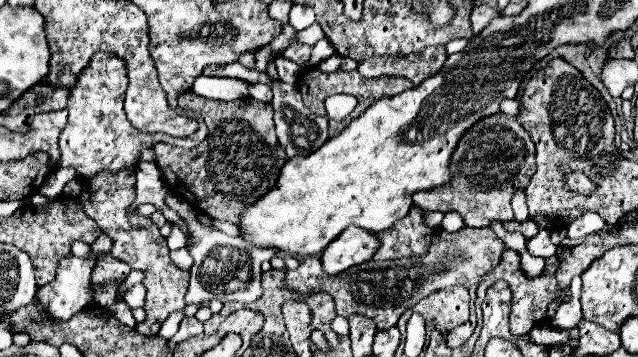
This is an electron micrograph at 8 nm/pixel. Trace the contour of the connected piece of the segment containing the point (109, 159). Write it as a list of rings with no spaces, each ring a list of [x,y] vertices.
[[[96,52],[88,66],[78,74],[68,98],[68,124],[60,132],[60,160],[58,168],[74,168],[78,178],[92,178],[102,170],[118,174],[124,168],[134,168],[142,150],[156,142],[168,142],[182,148],[194,148],[204,140],[206,128],[198,118],[198,130],[186,138],[172,138],[164,134],[142,134],[132,128],[124,112],[124,92],[128,88],[128,68],[122,58],[112,52]]]

